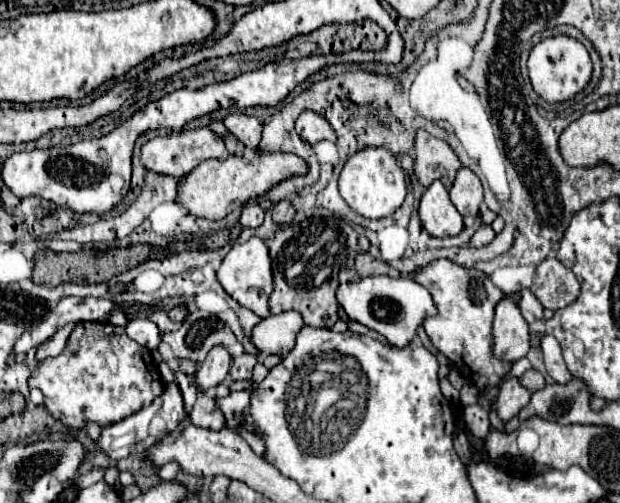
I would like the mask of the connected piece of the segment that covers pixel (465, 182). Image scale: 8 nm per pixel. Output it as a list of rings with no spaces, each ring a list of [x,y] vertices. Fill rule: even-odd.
[[[470,168],[458,170],[456,180],[450,188],[450,200],[462,216],[478,212],[478,206],[482,204],[482,184]]]

